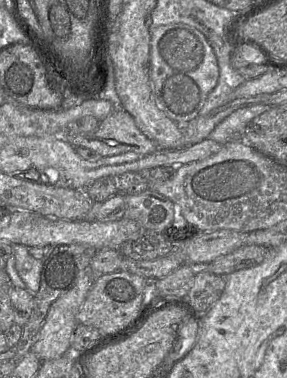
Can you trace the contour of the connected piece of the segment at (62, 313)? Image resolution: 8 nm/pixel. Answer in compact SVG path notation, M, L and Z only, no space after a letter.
M89 271L74 286L50 306L31 351L40 361L53 360L71 353L71 341L77 324L77 314L96 275Z

